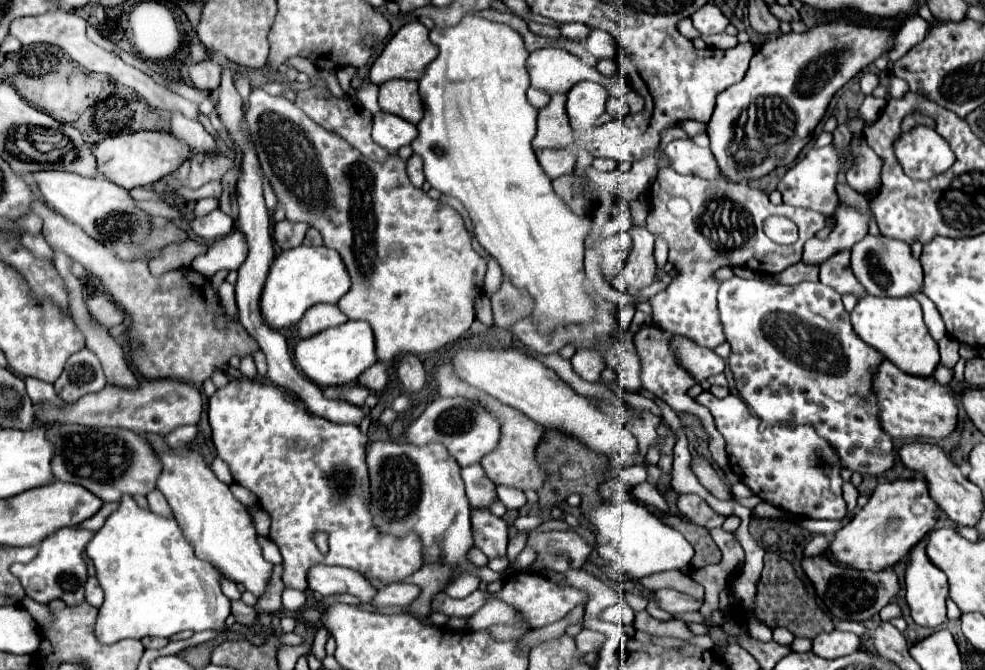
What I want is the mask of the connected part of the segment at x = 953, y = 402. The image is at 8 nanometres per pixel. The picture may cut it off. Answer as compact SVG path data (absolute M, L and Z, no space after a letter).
M883 360L883 364L879 366L879 372L873 376L873 384L875 390L879 394L879 420L883 424L883 430L895 438L895 440L943 440L949 438L953 434L953 430L957 428L957 394L951 386L941 386L933 376L911 376L901 372L895 364L891 364L889 360Z

